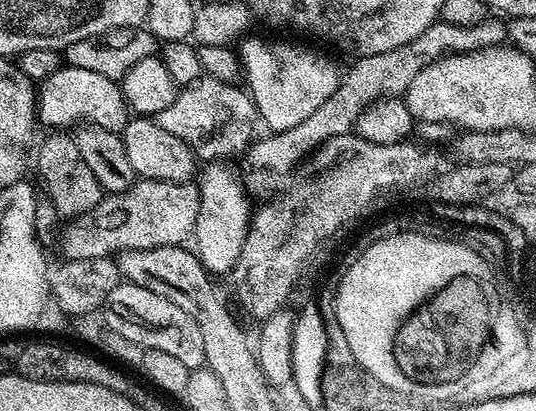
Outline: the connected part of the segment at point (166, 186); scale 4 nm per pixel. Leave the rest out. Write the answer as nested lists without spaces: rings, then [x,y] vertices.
[[[153,178],[133,181],[120,194],[105,193],[92,210],[77,214],[69,221],[72,223],[60,238],[63,257],[74,260],[102,258],[122,250],[187,243],[193,237],[199,211],[200,188],[195,181],[159,182]]]

